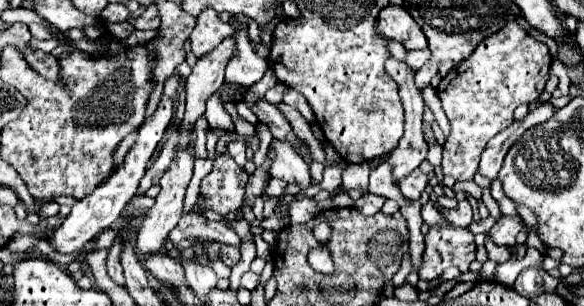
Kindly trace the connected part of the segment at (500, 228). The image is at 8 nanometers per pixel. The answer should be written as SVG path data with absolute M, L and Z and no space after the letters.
M503 216L499 222L495 222L495 226L489 230L489 236L493 238L493 242L497 246L513 246L517 234L521 232L523 224L519 218L509 218Z

